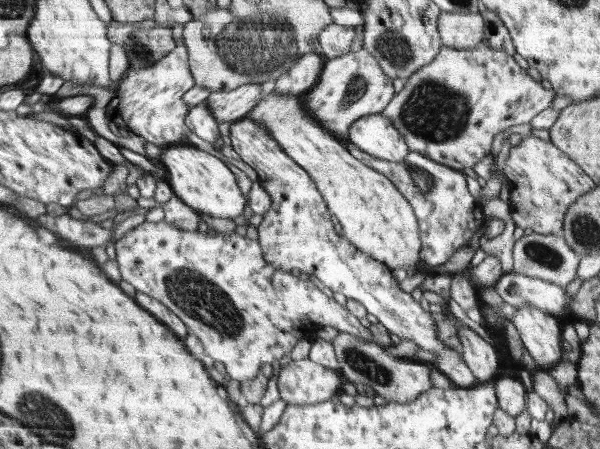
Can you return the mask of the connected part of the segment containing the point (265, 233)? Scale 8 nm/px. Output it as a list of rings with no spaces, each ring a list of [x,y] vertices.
[[[250,118],[231,123],[230,138],[233,149],[258,173],[258,181],[273,199],[271,210],[258,226],[258,240],[265,260],[276,269],[287,272],[298,269],[314,275],[332,292],[359,301],[391,333],[410,339],[424,351],[435,353],[437,358],[433,366],[456,387],[476,387],[478,379],[465,362],[464,353],[448,347],[438,337],[439,327],[432,313],[401,288],[388,265],[358,249],[343,234],[338,234],[332,221],[333,213],[311,174],[283,150],[279,141],[263,125]]]

